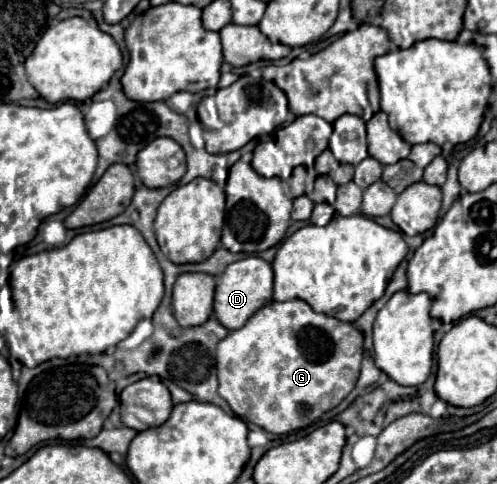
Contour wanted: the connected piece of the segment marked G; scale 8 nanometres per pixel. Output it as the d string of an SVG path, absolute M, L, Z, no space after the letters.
M292 299L292 301L284 301L284 303L278 303L278 301L272 301L268 303L266 307L262 307L260 311L256 311L244 327L236 329L236 331L230 331L228 337L224 337L218 347L216 347L216 371L218 371L218 393L222 399L228 401L230 409L242 417L244 421L250 421L250 423L256 423L258 427L270 431L270 433L290 433L290 431L296 431L296 429L302 429L306 425L310 425L312 421L316 421L320 415L324 415L326 411L334 409L336 405L340 405L340 401L354 389L356 385L356 379L360 375L360 363L362 363L362 333L352 325L352 323L344 323L336 317L330 317L330 315L324 315L324 313L314 313L312 307L302 301L302 299Z

